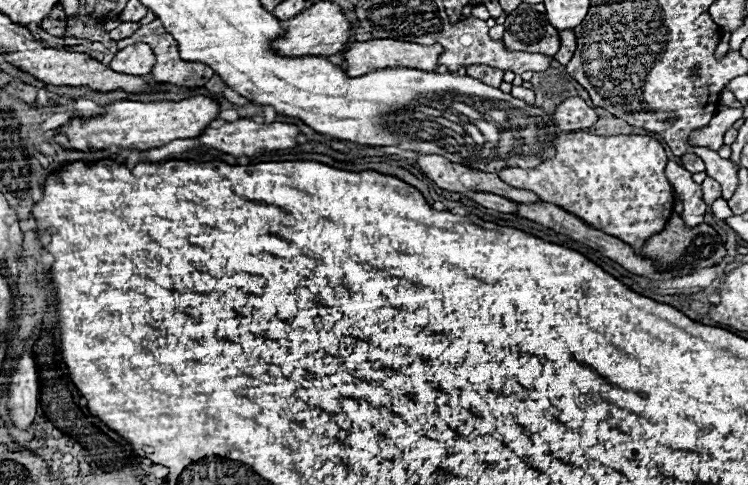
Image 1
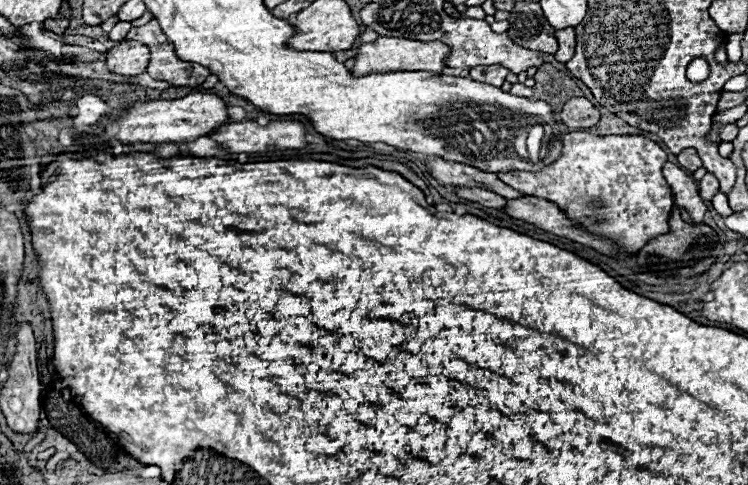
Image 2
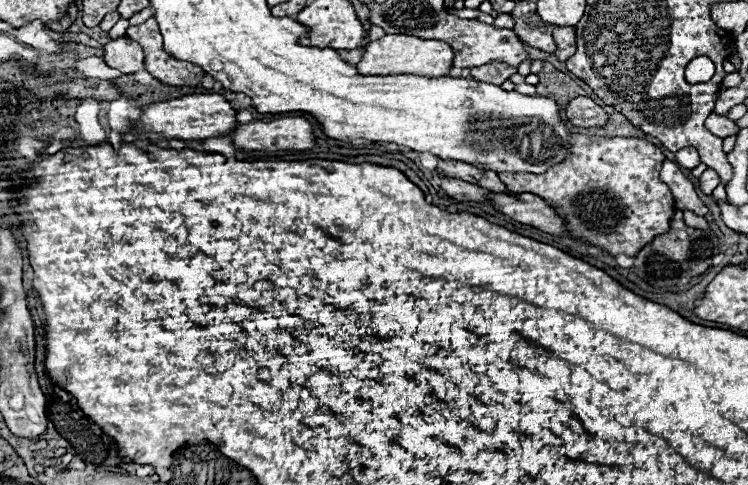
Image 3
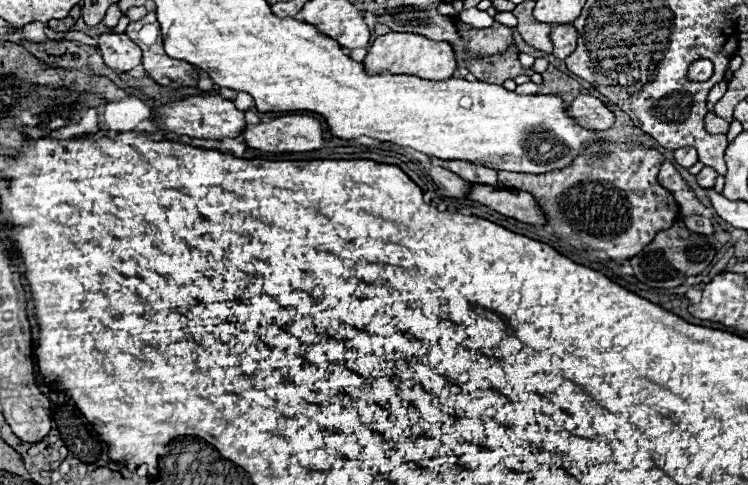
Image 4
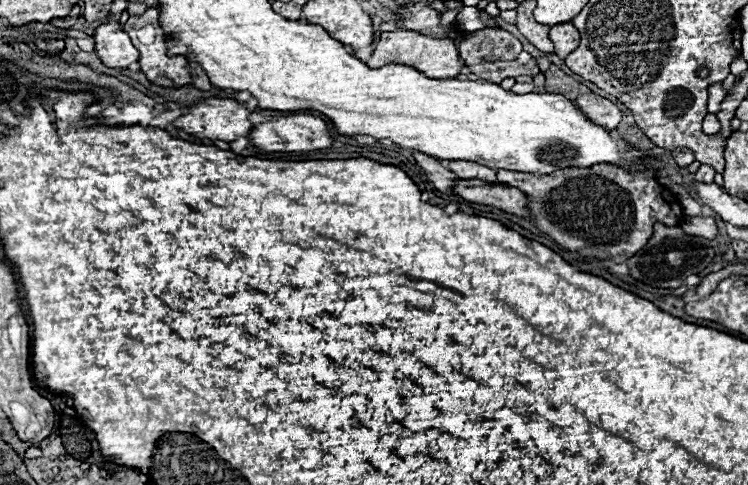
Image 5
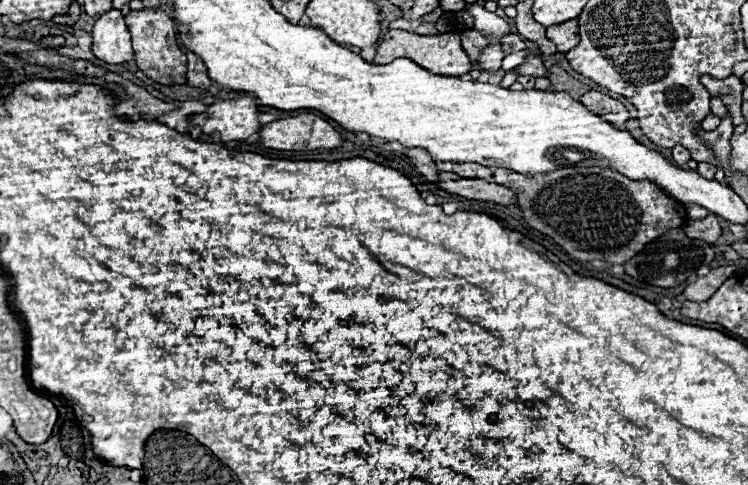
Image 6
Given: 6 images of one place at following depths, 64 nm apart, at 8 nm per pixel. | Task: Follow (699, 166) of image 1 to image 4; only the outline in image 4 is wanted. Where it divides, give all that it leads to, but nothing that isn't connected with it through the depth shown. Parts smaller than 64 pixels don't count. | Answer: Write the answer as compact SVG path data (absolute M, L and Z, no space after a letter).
M678 148L674 150L674 160L684 166L684 168L690 168L692 164L698 162L698 154L694 152L694 148Z

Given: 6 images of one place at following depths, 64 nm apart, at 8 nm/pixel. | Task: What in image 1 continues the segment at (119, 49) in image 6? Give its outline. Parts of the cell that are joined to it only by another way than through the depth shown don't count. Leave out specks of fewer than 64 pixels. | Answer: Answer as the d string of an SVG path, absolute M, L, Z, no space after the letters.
M132 44L122 50L118 50L110 62L110 68L114 72L132 74L132 76L144 76L150 74L154 66L154 52L148 44Z

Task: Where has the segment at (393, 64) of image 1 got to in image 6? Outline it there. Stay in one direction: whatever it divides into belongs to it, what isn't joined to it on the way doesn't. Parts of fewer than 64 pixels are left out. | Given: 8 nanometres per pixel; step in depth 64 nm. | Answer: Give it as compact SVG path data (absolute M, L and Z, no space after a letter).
M390 30L380 40L376 58L372 62L374 64L390 64L396 58L410 58L418 66L430 70L432 74L442 74L442 76L464 76L464 74L468 74L472 70L470 56L460 46L460 36L458 34L450 34L450 32L448 34L440 34L440 36L418 36L414 32Z

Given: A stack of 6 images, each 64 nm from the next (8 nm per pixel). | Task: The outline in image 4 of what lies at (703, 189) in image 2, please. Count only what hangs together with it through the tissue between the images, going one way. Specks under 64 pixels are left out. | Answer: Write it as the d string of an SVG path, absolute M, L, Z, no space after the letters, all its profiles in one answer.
M704 166L696 178L698 178L698 184L700 184L702 188L710 188L710 186L714 186L716 176L718 176L718 172L716 172L714 168L706 168L706 166Z

